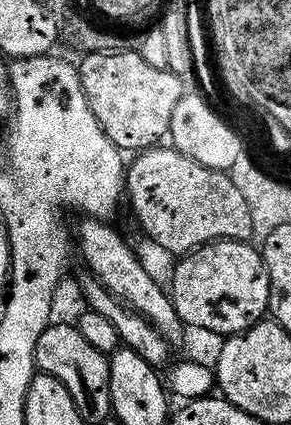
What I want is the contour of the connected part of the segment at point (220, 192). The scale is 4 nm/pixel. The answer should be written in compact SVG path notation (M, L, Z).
M167 145L148 149L136 159L139 160L132 167L130 164L125 171L125 195L126 198L131 198L131 207L135 210L135 219L139 222L140 229L161 250L168 251L169 254L175 255L174 257L182 257L221 239L247 241L252 238L249 207L240 199L236 185L224 172L205 169Z

